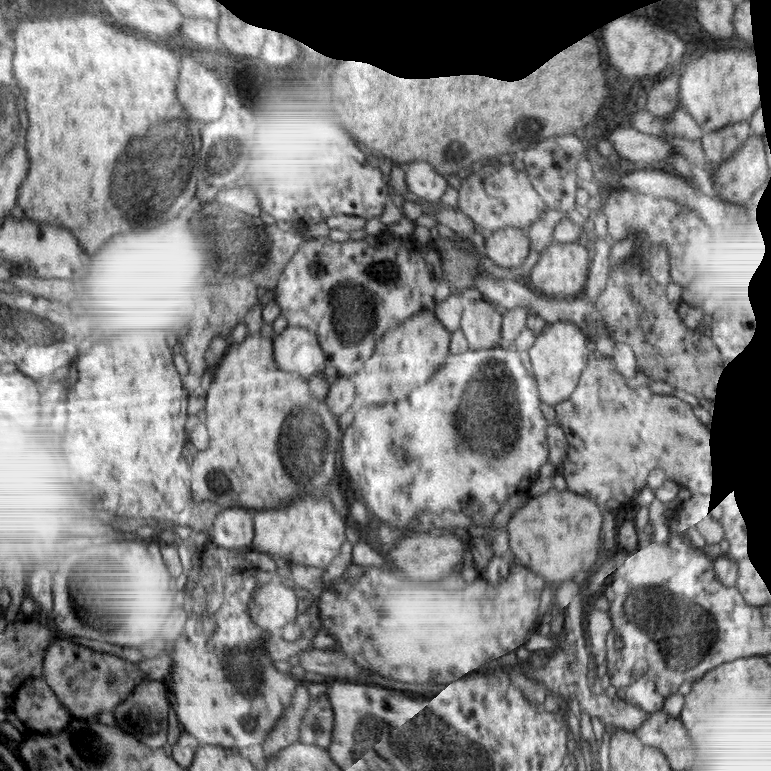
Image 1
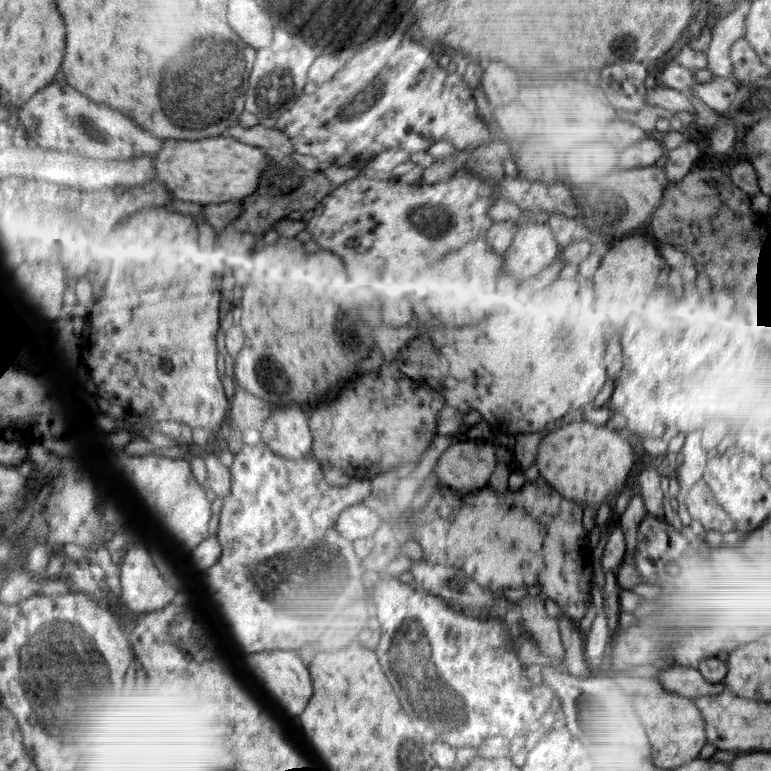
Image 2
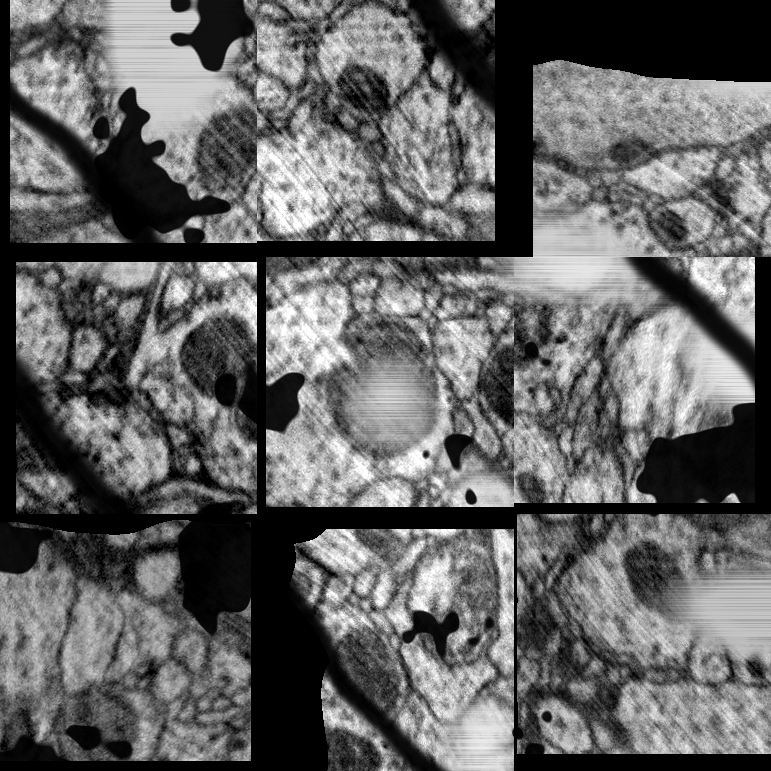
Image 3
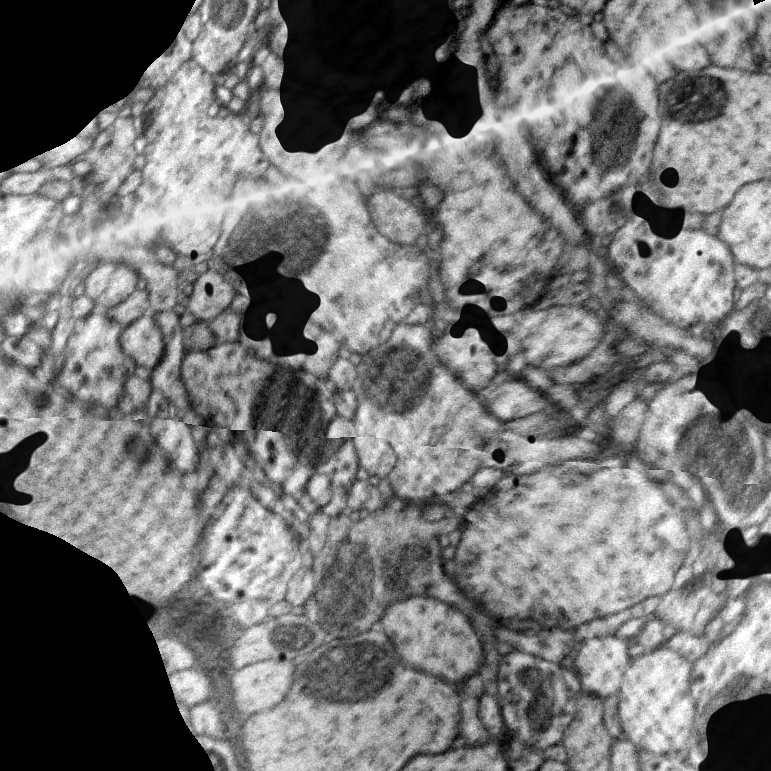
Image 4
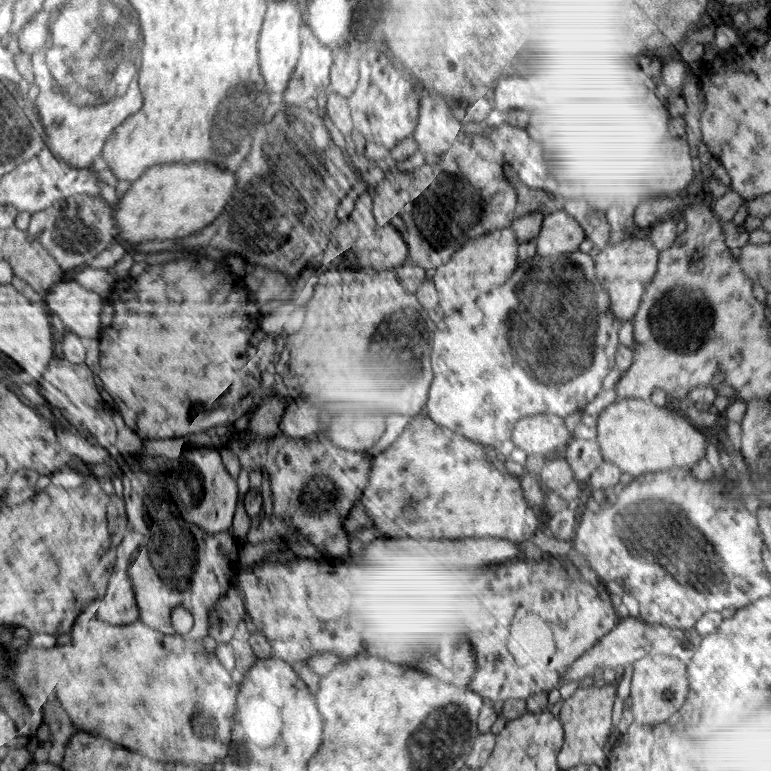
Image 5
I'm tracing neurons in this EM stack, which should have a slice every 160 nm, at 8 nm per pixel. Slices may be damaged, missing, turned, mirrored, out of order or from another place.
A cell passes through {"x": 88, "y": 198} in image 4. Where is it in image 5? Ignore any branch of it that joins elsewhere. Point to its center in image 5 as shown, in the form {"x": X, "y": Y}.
{"x": 763, "y": 264}

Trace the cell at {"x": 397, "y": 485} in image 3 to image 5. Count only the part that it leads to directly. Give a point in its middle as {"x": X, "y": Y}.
{"x": 544, "y": 433}

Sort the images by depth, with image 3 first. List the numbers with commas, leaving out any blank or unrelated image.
3, 5, 4, 1, 2

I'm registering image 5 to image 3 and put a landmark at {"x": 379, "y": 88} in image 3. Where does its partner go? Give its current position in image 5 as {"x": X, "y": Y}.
{"x": 12, "y": 359}

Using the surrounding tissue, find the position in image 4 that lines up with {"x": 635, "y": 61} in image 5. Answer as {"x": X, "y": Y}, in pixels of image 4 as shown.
{"x": 57, "y": 385}

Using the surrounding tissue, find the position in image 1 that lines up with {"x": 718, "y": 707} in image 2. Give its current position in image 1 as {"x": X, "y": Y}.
{"x": 681, "y": 739}

